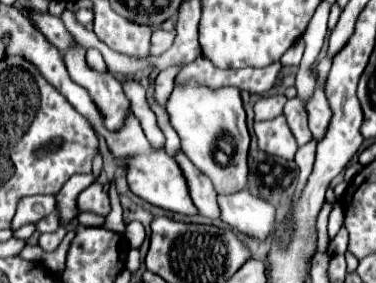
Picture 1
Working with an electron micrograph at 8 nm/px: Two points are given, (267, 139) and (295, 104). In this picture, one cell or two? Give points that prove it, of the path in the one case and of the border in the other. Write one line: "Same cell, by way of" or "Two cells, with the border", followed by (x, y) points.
Two cells, with the border (283, 114), (286, 116), (288, 125), (290, 126), (290, 129), (292, 130), (292, 133), (294, 134), (294, 137), (296, 138), (297, 144), (299, 146)

